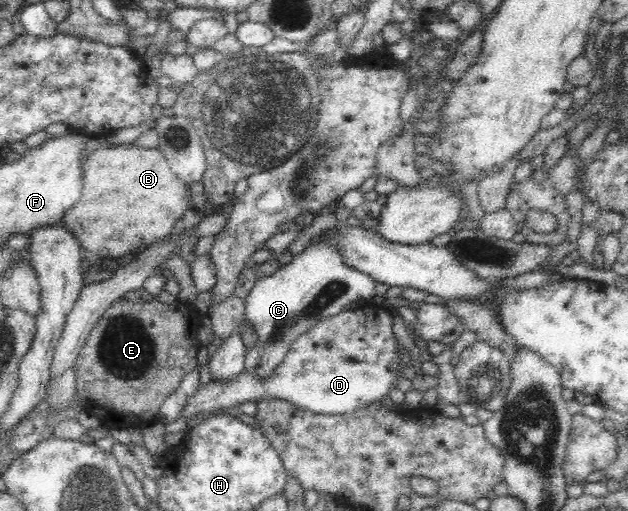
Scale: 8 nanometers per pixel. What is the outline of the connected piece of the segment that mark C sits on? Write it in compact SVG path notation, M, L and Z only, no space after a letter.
M327 236L316 244L313 242L302 253L294 255L290 262L280 266L273 275L256 279L244 298L244 317L257 334L256 344L245 347L238 331L224 339L208 362L210 381L225 381L241 372L267 379L300 335L313 329L321 319L342 312L347 305L373 297L375 285L369 275L345 264L333 236Z

